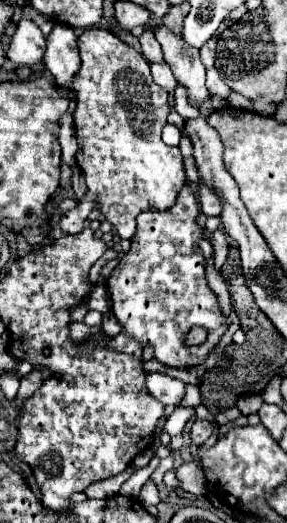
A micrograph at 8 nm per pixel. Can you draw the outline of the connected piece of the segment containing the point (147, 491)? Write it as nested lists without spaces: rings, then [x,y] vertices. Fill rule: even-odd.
[[[149,479],[149,481],[141,487],[139,501],[141,501],[143,505],[157,505],[157,503],[159,503],[159,491],[157,491],[157,485],[153,483],[153,479]]]

